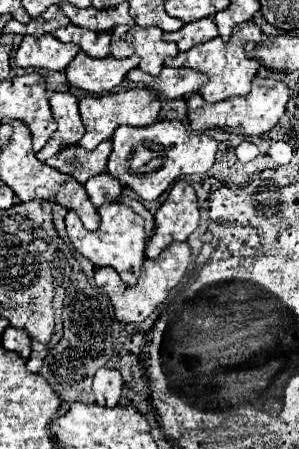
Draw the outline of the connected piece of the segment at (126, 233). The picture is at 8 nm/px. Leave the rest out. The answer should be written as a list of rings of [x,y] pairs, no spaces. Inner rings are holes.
[[[106,203],[100,207],[100,217],[102,217],[100,229],[98,231],[86,231],[80,217],[74,211],[68,211],[66,231],[70,235],[72,245],[76,247],[78,253],[88,257],[98,267],[112,267],[118,271],[118,275],[122,277],[124,283],[136,285],[142,263],[146,259],[144,247],[146,247],[146,243],[152,235],[152,229],[154,229],[152,213],[148,209],[144,209],[142,205],[132,207],[132,205],[124,205],[124,203]]]

